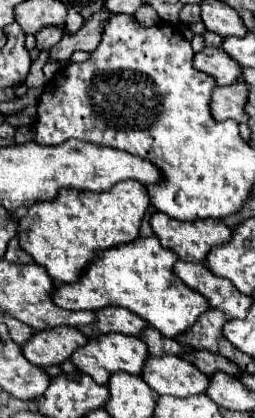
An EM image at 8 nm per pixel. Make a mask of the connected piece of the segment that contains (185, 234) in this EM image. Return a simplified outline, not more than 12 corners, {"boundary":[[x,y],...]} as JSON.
{"boundary":[[154,212],[160,244],[184,262],[204,262],[230,240],[222,220],[180,222]]}

